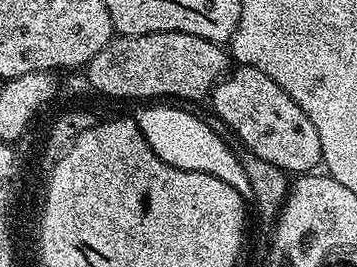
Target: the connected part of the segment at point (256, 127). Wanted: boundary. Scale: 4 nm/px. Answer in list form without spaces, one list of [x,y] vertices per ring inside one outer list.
[[[236,65],[227,77],[215,85],[209,95],[209,103],[215,114],[239,137],[238,141],[249,148],[261,160],[277,164],[277,168],[286,170],[288,175],[309,174],[320,169],[323,153],[321,136],[313,128],[313,120],[293,104],[285,88],[277,88],[265,72],[252,66]]]

